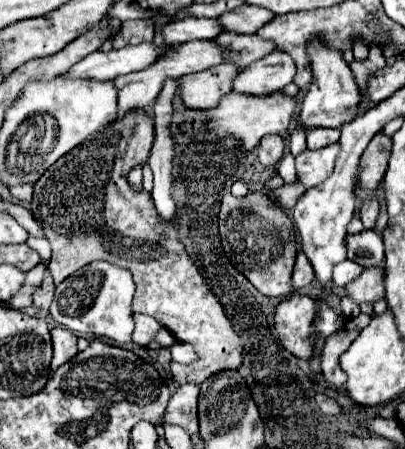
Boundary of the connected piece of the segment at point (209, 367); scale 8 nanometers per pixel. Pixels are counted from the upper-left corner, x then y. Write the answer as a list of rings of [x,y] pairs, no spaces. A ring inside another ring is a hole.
[[[144,111],[128,113],[124,121],[116,121],[114,125],[108,125],[92,133],[92,137],[84,141],[84,145],[78,145],[76,149],[72,149],[72,153],[60,157],[60,161],[56,161],[34,185],[32,215],[42,225],[44,235],[52,247],[50,271],[54,285],[60,285],[66,277],[70,277],[74,271],[78,271],[80,267],[92,261],[108,261],[112,265],[128,269],[136,283],[132,311],[154,317],[162,327],[170,329],[178,341],[186,341],[194,345],[198,353],[198,359],[188,365],[172,361],[170,363],[172,379],[178,385],[186,385],[186,383],[200,385],[202,381],[206,381],[218,371],[238,369],[242,363],[242,343],[236,331],[232,329],[228,317],[224,315],[222,303],[206,287],[196,265],[190,261],[188,253],[184,251],[184,245],[178,239],[176,217],[172,223],[162,225],[156,215],[151,194],[145,190],[142,190],[142,193],[134,193],[126,181],[132,167],[146,163],[152,147],[152,139],[154,139],[154,125],[148,121]]]

